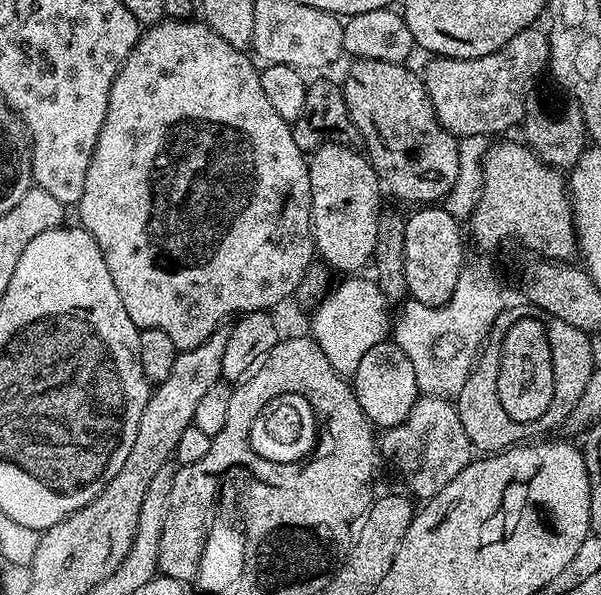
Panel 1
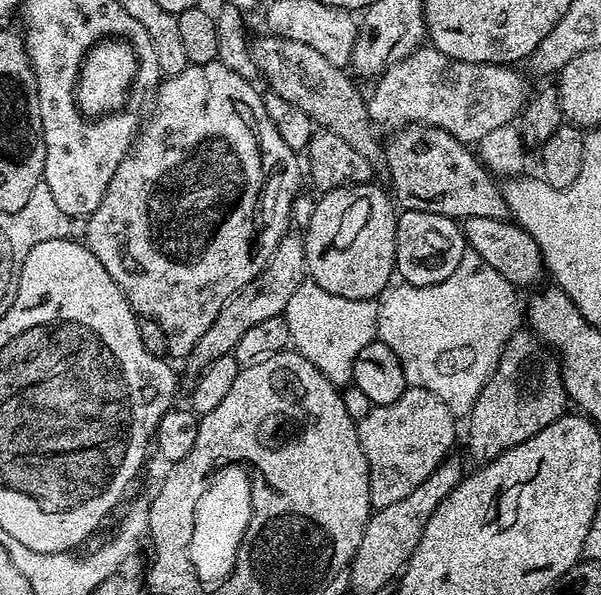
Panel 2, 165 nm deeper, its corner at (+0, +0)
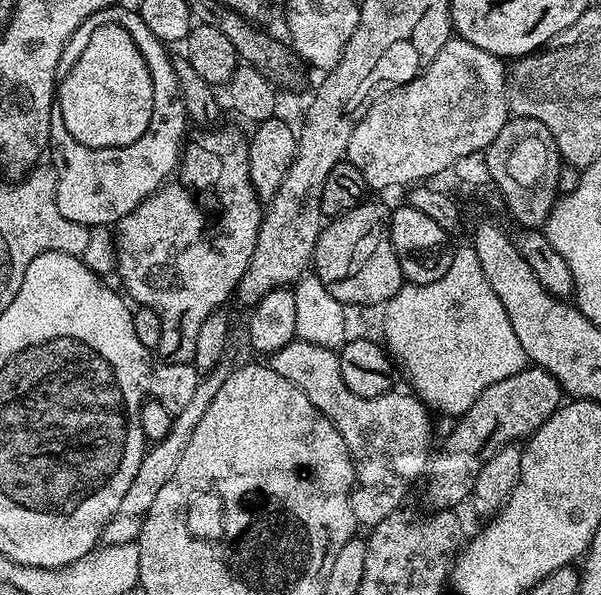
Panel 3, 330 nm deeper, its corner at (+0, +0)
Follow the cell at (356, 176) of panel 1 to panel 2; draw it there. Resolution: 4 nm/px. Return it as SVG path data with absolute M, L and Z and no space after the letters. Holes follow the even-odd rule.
M369 182L334 188L319 198L302 232L310 280L341 298L379 297L389 287L396 266L398 208L393 197Z

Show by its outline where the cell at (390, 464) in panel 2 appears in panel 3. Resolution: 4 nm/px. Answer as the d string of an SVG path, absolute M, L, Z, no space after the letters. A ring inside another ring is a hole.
M302 339L291 340L282 350L271 353L270 367L282 378L294 382L310 402L327 418L329 422L342 434L342 442L350 450L352 465L356 471L356 482L352 489L352 509L357 525L371 530L382 518L394 514L405 503L408 491L416 479L425 475L432 448L432 424L428 421L429 409L424 402L407 391L393 390L382 394L378 398L362 398L342 382L340 357L333 349L315 345Z

